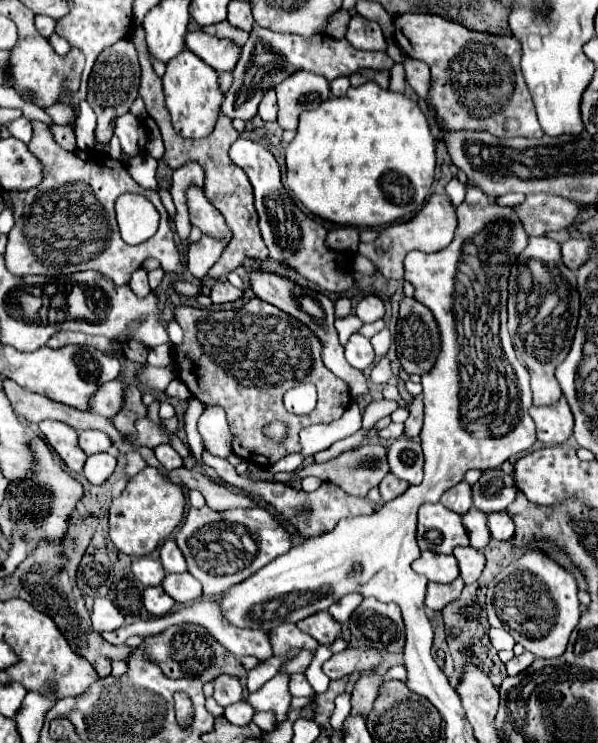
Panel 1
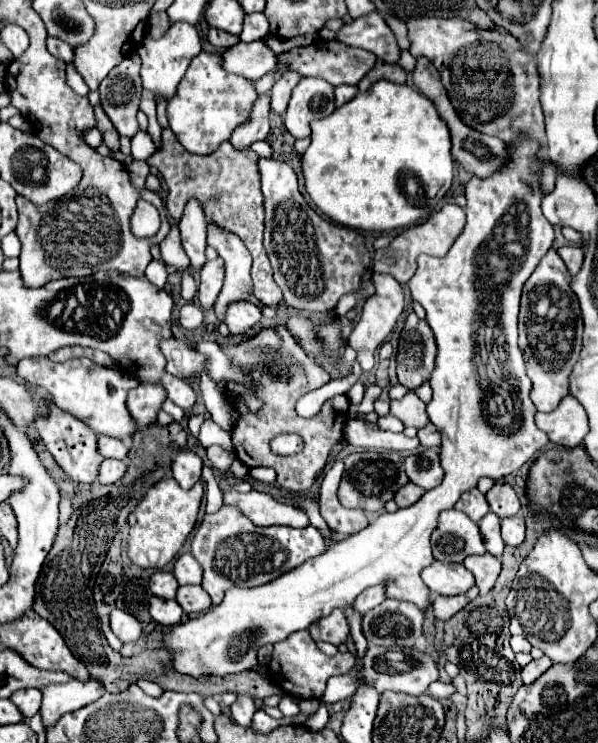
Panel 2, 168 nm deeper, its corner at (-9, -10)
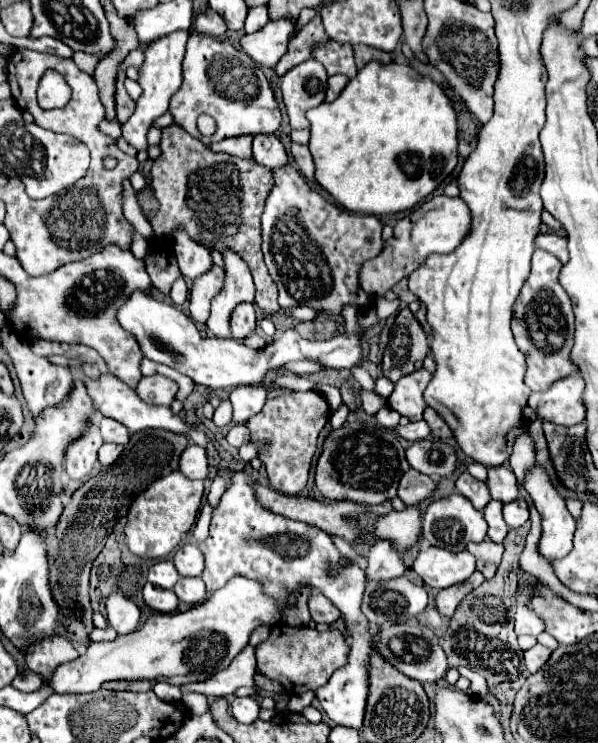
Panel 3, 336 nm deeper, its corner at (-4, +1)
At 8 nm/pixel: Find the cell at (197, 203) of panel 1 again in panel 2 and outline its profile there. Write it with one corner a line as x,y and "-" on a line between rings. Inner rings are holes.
217,225
207,227
207,245
211,245
225,261
225,283
215,303
217,319
223,321
225,309
231,301
249,299
253,293
253,283
249,277
251,255
237,235
231,235
231,231
225,231

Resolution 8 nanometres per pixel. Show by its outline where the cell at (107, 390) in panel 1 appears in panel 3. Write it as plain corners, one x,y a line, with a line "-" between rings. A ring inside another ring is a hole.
154,374
154,376
146,376
138,382
136,386
138,396
148,402
148,404
156,404
156,406
170,406
172,400
176,398
178,392
178,384
166,376

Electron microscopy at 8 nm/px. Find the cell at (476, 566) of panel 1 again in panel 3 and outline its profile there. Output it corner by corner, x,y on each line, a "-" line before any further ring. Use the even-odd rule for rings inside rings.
486,538
480,544
468,544
468,552
472,552
476,556
478,570
490,580
496,574
496,568
498,568
498,564
502,560
504,546
492,542
490,538

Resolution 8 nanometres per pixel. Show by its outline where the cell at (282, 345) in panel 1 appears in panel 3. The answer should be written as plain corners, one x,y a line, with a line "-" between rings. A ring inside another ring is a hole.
290,392
286,396
272,398
256,416
246,422
252,440
268,442
268,446
260,454
260,460
268,470
270,486
284,494
300,494
304,490
318,436
326,428
330,418
330,408
322,400
322,396
310,394
312,392

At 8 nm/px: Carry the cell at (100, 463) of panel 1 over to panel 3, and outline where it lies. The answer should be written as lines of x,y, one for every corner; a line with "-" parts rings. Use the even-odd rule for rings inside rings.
102,444
100,452
98,452
98,460
102,466
110,466
118,456
120,452
124,450
124,446
118,446
118,444

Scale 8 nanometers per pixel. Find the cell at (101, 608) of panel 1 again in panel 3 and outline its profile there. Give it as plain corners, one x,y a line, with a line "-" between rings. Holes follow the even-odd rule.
114,594
106,602
106,612
108,612
108,622
118,634
130,634
138,628
140,622
140,610
138,606
128,600
122,594

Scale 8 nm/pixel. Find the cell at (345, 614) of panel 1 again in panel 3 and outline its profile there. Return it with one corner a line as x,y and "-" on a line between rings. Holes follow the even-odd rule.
380,540
372,546
370,554
368,554
368,570
366,570
366,578
368,580
392,580
404,574
404,562
402,562
402,554
396,552
396,548
392,546
390,540

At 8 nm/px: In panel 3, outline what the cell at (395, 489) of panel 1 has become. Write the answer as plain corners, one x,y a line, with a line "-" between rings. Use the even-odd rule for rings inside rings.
410,468
400,480
398,496
406,506
414,506
428,500
434,494
434,490
436,490
436,480

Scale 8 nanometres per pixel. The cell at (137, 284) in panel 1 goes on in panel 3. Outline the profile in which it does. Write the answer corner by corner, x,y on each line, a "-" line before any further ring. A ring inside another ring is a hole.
134,232
134,236
132,236
132,248
130,248
130,250
134,252
134,256
136,256
136,258
144,260
144,258
146,258
146,254
150,252
150,244
148,244
148,240
144,240
144,236
142,236
142,234

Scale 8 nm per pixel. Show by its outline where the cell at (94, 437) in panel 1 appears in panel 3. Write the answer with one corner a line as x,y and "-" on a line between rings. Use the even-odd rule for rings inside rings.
100,418
100,432
104,442
114,442
114,444
128,444
130,432
124,428
124,424
112,420
112,418

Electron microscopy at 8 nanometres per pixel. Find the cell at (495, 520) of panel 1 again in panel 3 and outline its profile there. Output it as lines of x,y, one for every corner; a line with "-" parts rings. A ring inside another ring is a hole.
518,498
510,504
504,504
504,520
510,528
520,528
530,518
530,508
524,498

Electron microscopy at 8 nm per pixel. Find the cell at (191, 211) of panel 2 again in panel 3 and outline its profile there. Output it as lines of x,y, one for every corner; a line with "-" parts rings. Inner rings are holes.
178,230
174,236
174,252
184,278
194,280
212,268
210,250
194,242
184,230

